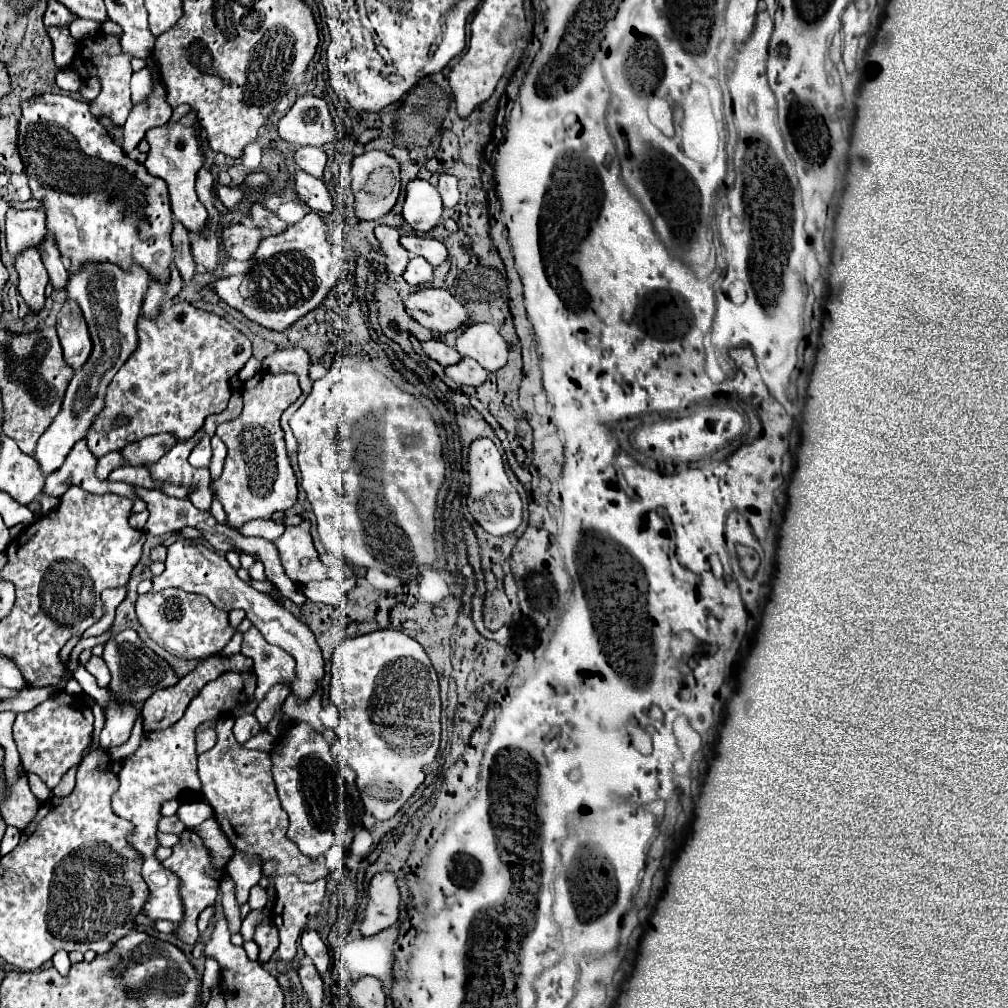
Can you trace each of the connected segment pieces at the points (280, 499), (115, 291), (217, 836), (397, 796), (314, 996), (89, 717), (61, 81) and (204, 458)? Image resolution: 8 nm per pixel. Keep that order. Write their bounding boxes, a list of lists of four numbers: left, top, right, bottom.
[[211,371,301,529],[33,263,149,475],[195,817,235,878],[329,629,441,821],[297,957,323,1007],[13,691,93,789],[57,71,81,91],[189,435,211,467]]

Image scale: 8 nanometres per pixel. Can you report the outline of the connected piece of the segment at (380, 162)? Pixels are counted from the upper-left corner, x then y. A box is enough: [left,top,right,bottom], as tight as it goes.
[351,151,399,221]

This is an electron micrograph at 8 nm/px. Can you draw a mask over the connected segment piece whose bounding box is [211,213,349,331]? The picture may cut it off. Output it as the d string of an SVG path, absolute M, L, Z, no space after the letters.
M307 213L295 225L279 235L265 235L251 257L251 269L245 275L231 275L215 281L211 287L229 307L247 319L271 331L291 327L299 317L313 311L327 293L347 273L349 255L337 251L329 241L325 223L317 213Z

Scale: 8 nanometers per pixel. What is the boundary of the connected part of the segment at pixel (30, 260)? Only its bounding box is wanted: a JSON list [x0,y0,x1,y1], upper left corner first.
[15,247,49,311]

